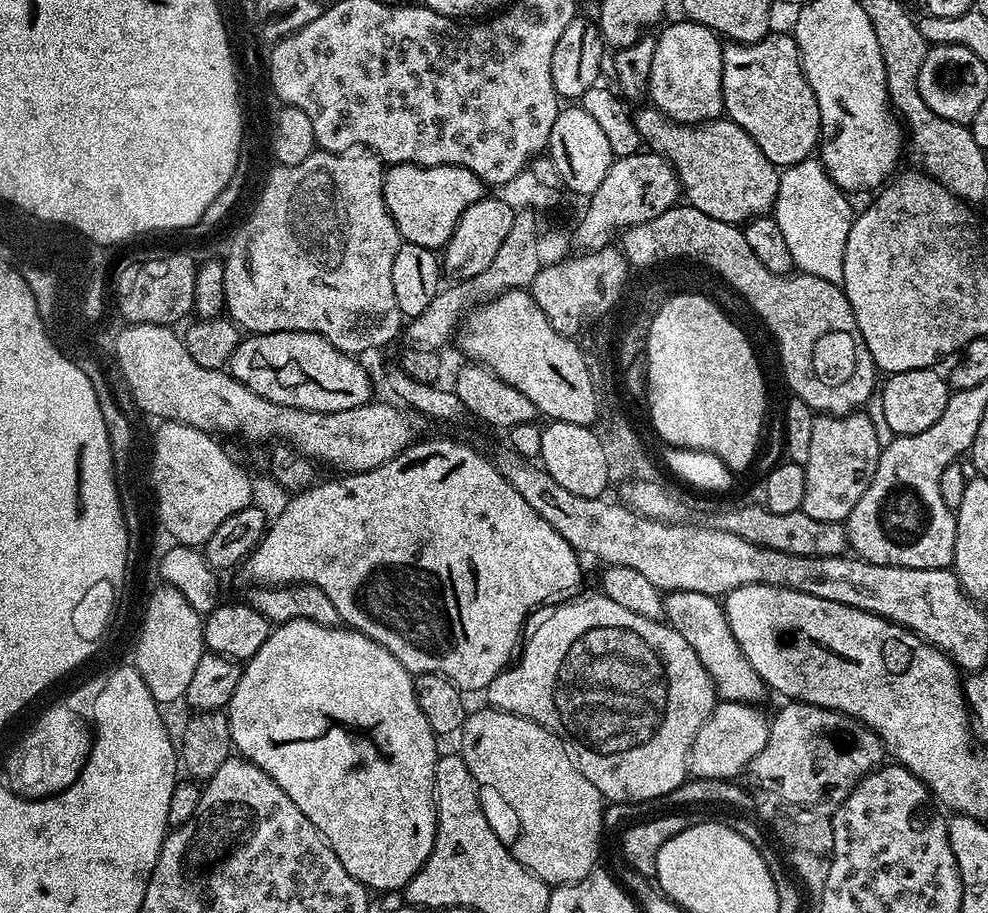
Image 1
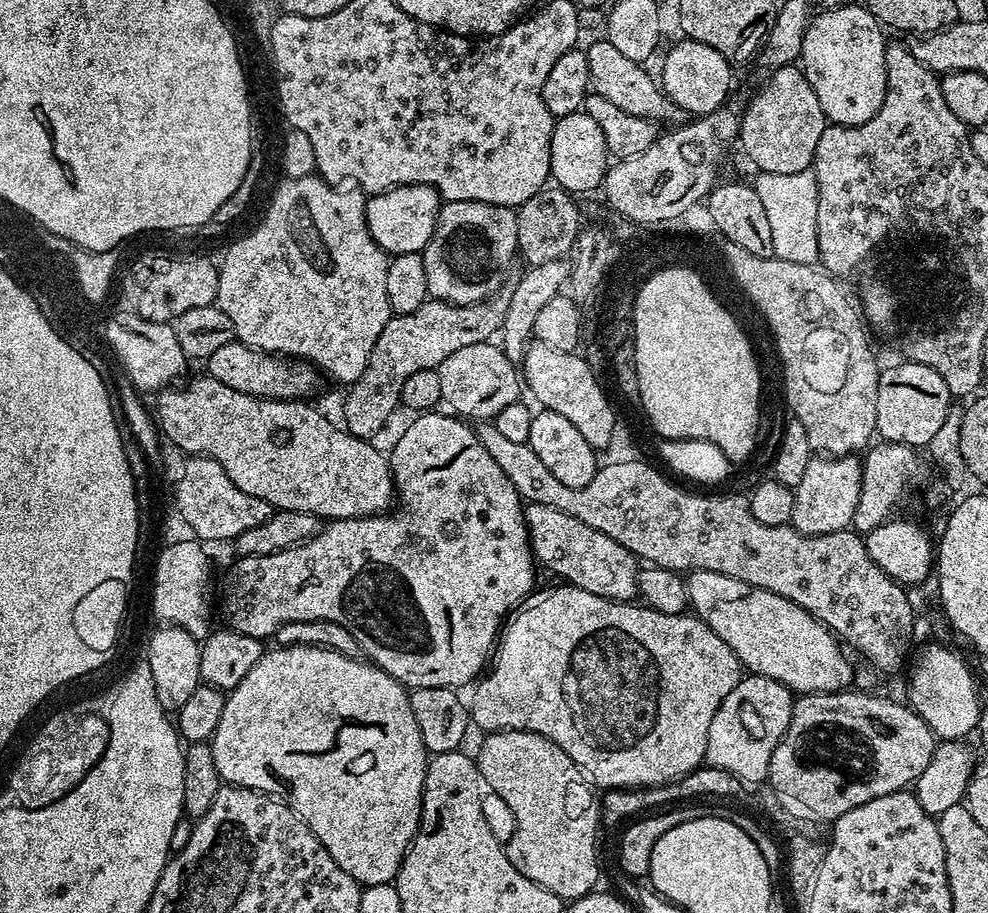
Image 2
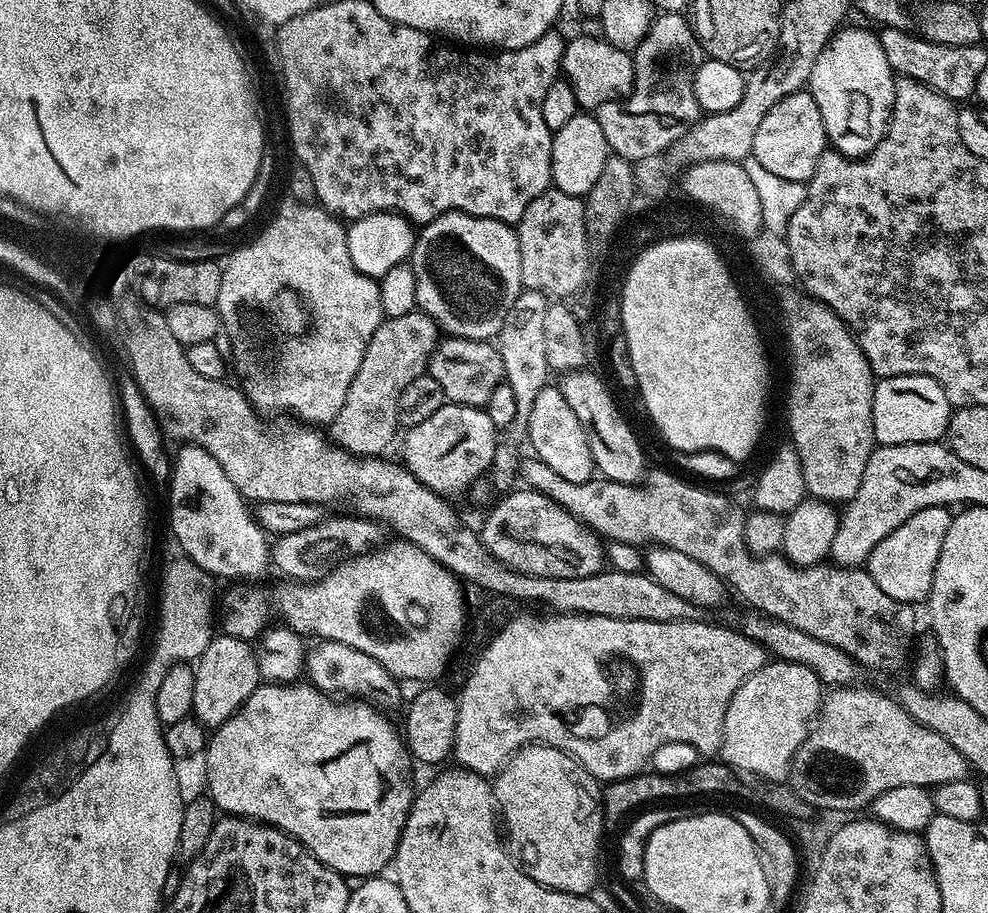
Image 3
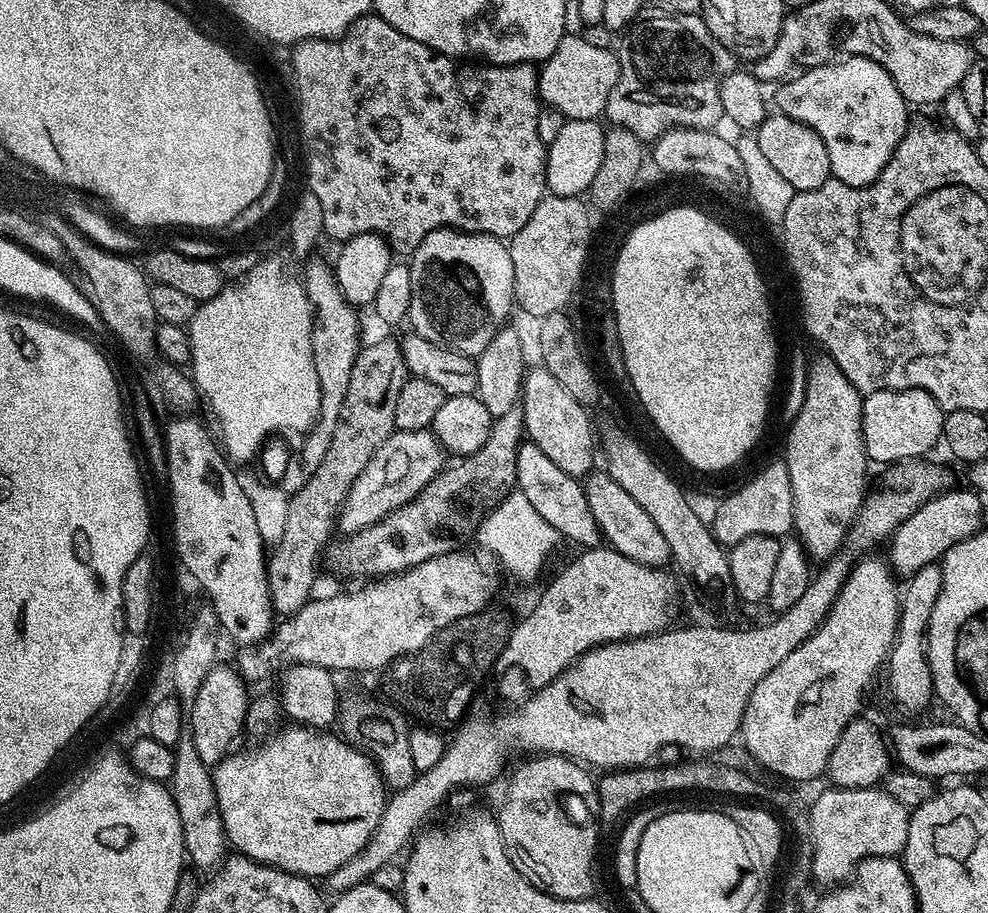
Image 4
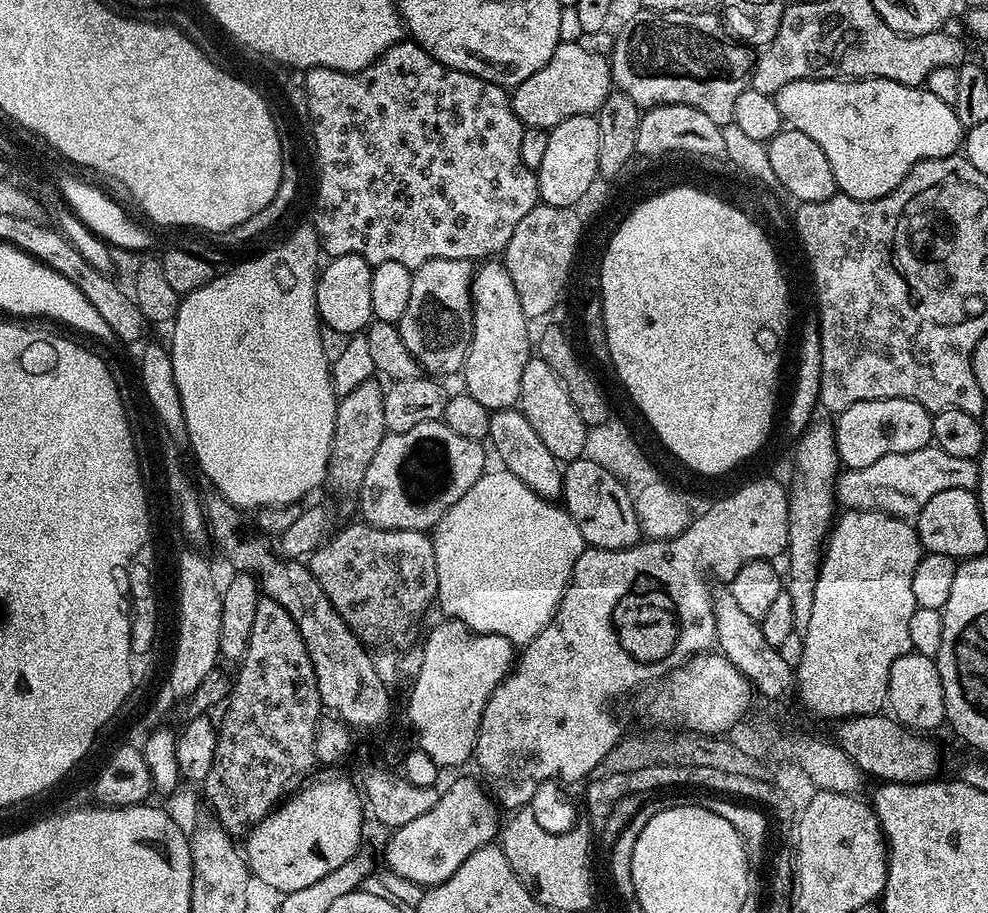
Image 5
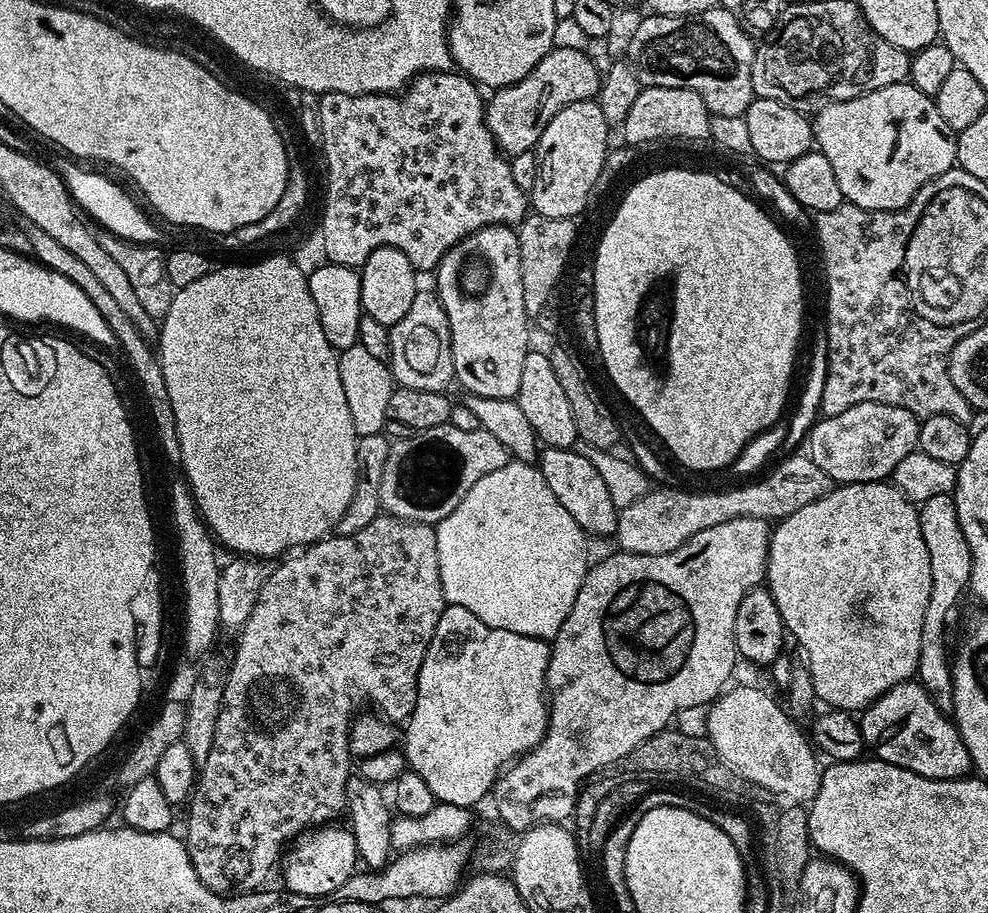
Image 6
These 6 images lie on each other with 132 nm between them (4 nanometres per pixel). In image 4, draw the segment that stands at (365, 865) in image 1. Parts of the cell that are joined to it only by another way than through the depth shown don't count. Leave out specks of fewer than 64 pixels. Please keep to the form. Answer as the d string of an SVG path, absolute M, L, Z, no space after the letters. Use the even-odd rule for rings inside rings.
M303 726L281 727L275 734L267 737L257 748L248 748L245 752L233 751L220 764L211 769L212 781L214 782L214 794L218 794L218 810L222 814L222 826L227 843L232 844L241 856L248 856L257 860L260 864L268 864L271 868L281 868L284 872L293 872L295 876L309 878L327 878L331 872L338 870L342 862L354 858L370 842L370 836L374 834L374 828L378 826L378 820L382 818L382 810L386 803L386 785L376 769L376 763L367 752L362 752L339 735L331 736L328 730L317 730Z

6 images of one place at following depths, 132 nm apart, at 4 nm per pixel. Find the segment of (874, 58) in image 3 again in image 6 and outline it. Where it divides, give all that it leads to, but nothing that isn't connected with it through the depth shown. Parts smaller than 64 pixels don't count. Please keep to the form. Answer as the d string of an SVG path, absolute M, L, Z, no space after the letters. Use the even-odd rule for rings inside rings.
M910 82L882 86L849 100L833 100L814 116L814 144L834 169L838 190L847 203L866 210L898 210L918 194L926 182L949 172L956 164L956 136L942 122L935 99Z

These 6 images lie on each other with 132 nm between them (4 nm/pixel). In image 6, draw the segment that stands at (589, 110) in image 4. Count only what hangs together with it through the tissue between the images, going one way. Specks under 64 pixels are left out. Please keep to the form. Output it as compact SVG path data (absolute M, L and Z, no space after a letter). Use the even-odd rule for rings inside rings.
M553 47L552 51L546 54L546 58L542 58L542 62L538 62L538 66L534 66L534 70L530 70L530 74L526 74L526 78L505 88L495 89L491 93L492 100L490 96L484 117L490 134L496 140L500 151L509 158L523 152L533 151L540 143L542 130L546 130L550 118L554 118L554 114L558 114L558 110L566 110L566 106L570 106L570 102L582 102L599 96L601 79L602 73L595 68L585 51Z

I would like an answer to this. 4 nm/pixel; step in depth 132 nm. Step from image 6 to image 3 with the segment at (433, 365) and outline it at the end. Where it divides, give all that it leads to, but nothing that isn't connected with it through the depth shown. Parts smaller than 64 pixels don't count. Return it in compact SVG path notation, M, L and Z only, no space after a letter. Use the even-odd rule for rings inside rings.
M443 212L419 229L410 263L414 282L418 282L416 307L440 327L441 333L486 341L500 335L502 322L506 322L506 314L510 314L510 306L514 306L514 298L522 290L522 250L518 250L513 225L465 212Z

